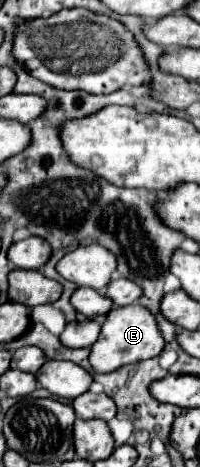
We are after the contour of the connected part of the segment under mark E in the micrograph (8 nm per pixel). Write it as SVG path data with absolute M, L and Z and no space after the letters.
M139 303L125 305L125 307L113 307L103 319L101 335L91 347L89 361L97 373L109 373L127 363L157 357L163 351L163 345L165 345L165 339L157 327L155 315L149 309L145 309Z

